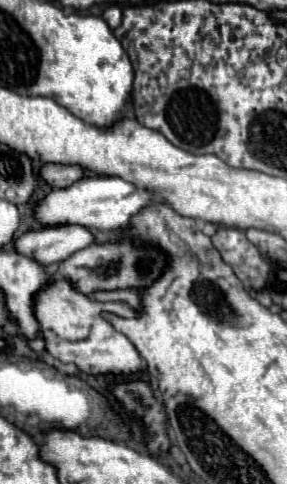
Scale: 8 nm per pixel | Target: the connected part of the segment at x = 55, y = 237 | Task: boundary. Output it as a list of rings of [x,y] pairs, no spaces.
[[[58,225],[24,233],[20,239],[16,239],[16,251],[38,259],[42,265],[52,265],[62,263],[90,243],[94,243],[94,235],[88,227]]]

